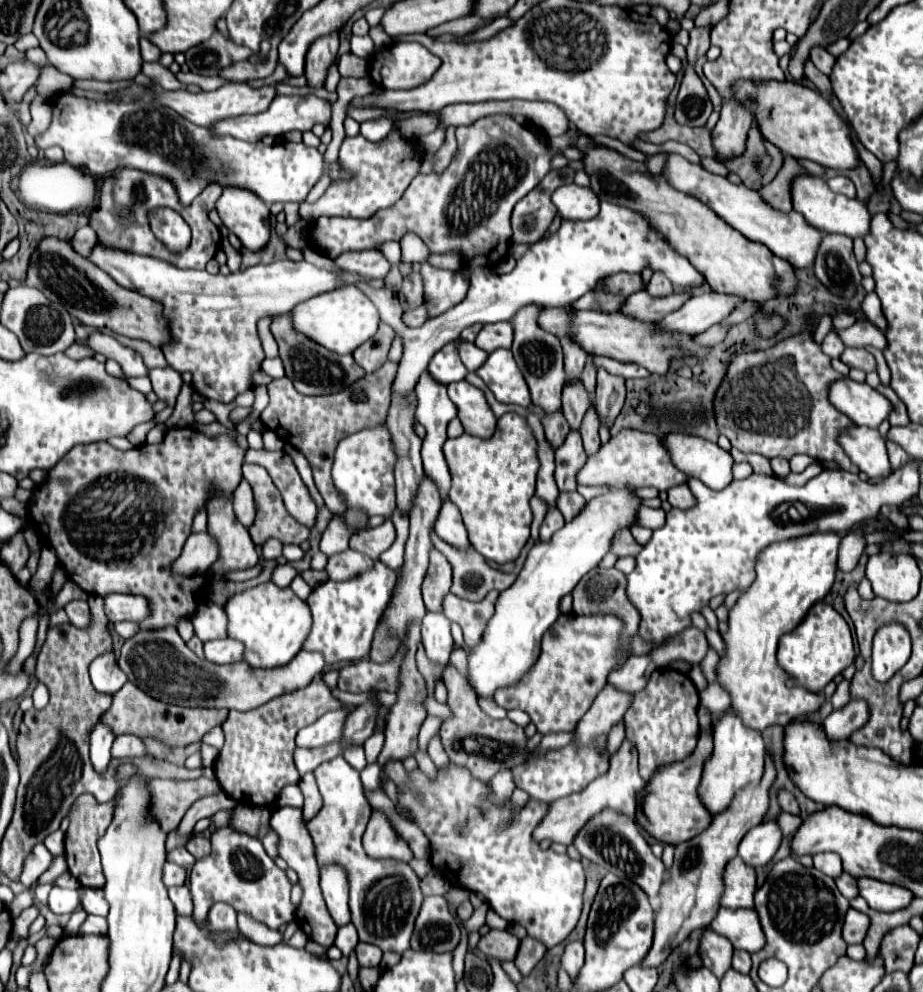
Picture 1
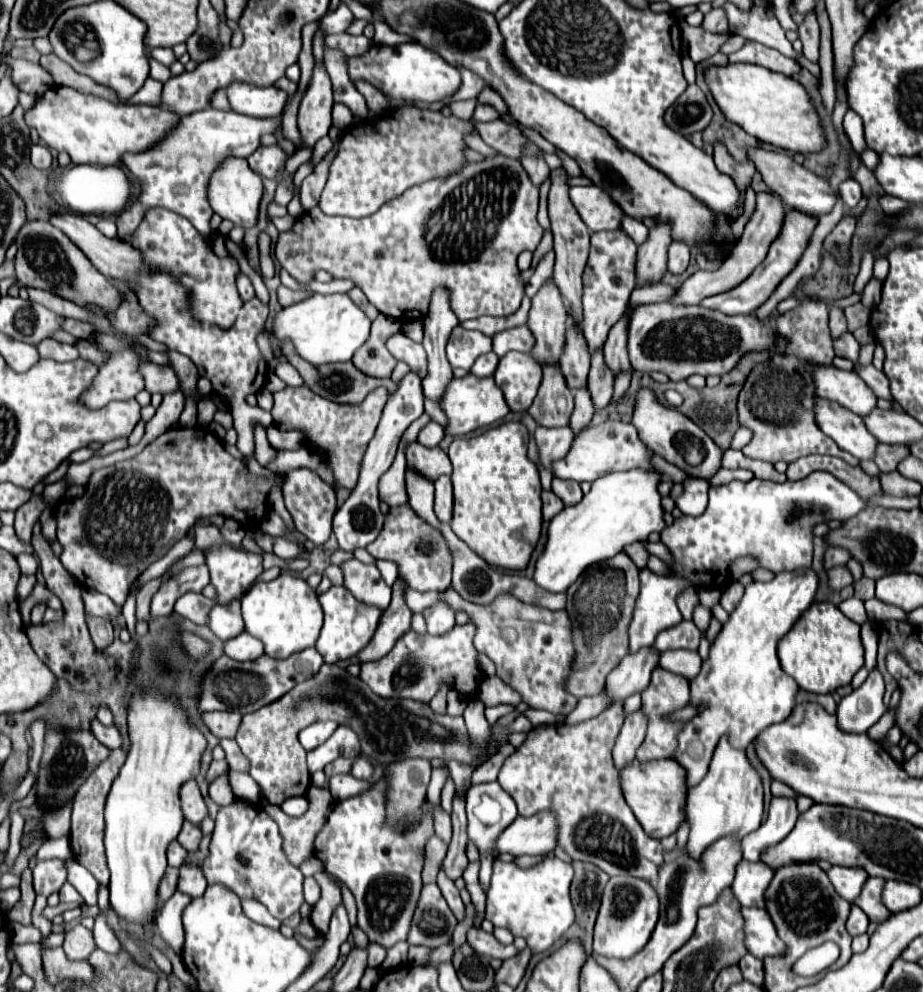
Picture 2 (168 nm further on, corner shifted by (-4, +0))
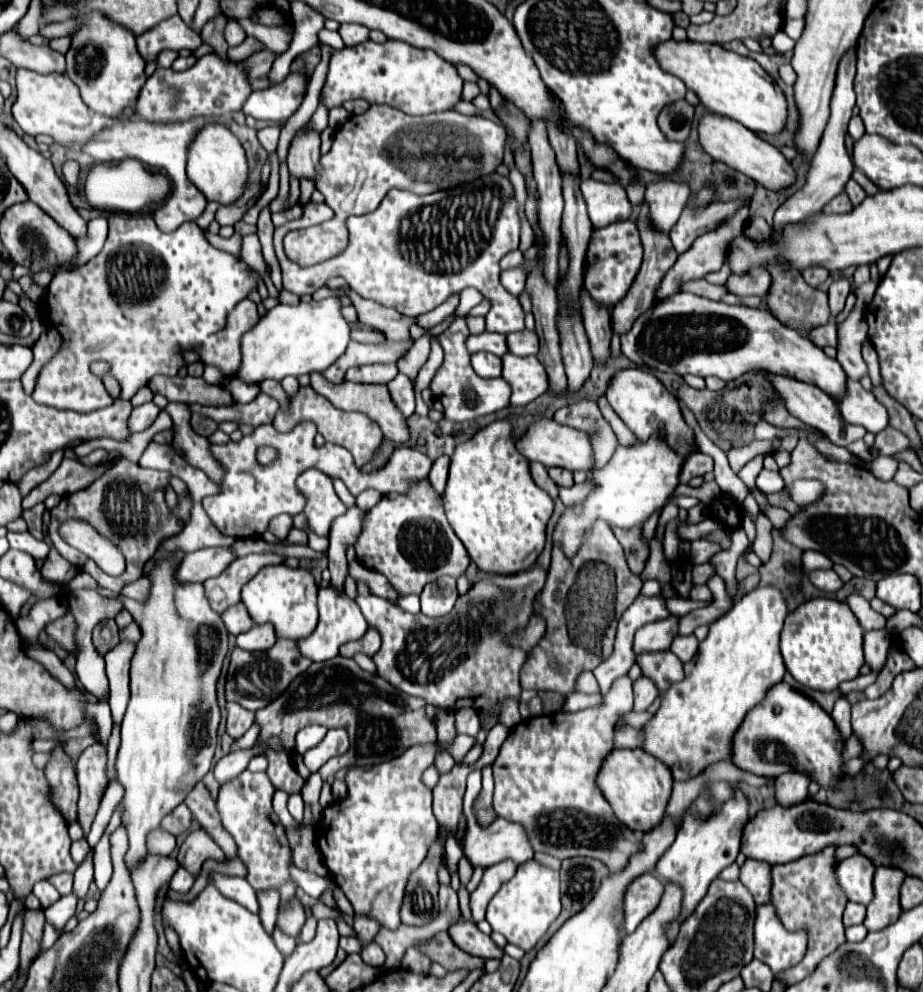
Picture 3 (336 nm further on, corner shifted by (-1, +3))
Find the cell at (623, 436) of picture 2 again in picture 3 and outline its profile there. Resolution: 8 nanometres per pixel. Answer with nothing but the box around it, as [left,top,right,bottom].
[515,418,593,472]

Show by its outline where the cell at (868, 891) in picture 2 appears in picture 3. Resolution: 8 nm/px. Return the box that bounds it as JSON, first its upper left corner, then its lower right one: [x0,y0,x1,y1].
[865,866,905,932]

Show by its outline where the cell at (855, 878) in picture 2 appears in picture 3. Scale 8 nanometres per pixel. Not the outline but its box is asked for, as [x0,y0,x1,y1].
[837,854,873,906]

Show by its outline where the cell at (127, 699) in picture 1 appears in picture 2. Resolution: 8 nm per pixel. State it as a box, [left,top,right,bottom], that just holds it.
[202,711,242,739]

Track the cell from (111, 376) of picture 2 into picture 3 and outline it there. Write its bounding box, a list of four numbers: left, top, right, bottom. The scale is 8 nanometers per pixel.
[33,214,261,412]

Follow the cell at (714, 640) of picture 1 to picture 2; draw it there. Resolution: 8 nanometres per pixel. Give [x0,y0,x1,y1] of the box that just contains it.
[692,605,712,631]

